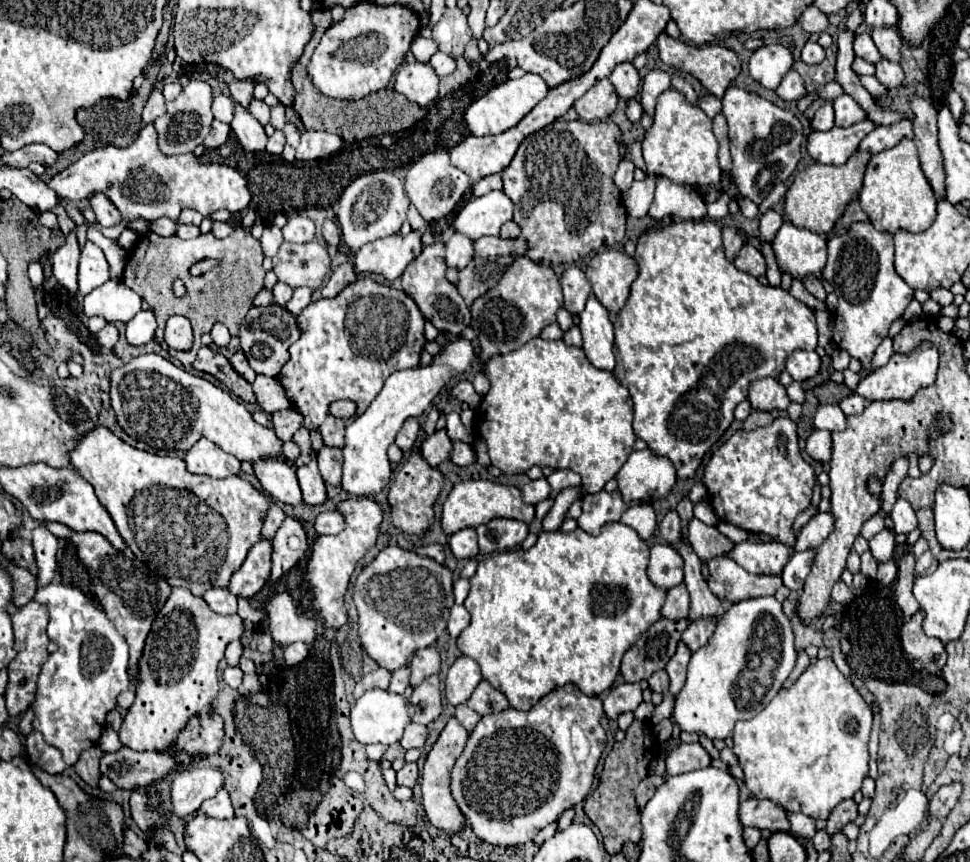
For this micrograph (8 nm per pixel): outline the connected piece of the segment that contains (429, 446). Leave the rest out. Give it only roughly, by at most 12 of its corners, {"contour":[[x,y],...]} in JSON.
{"contour":[[446,429],[422,443],[430,465],[440,465],[452,455],[452,439]]}

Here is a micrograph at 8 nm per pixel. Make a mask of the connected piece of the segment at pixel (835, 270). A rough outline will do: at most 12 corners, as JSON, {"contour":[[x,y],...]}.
{"contour":[[870,221],[828,239],[834,343],[864,367],[914,291]]}

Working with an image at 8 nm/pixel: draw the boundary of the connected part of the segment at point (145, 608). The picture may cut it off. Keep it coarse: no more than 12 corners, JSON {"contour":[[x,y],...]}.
{"contour":[[100,533],[70,539],[94,593],[138,669],[146,635],[172,587]]}

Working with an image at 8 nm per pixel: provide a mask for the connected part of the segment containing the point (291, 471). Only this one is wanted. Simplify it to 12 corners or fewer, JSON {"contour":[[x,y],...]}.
{"contour":[[276,459],[254,463],[254,475],[272,499],[304,503],[294,465]]}

